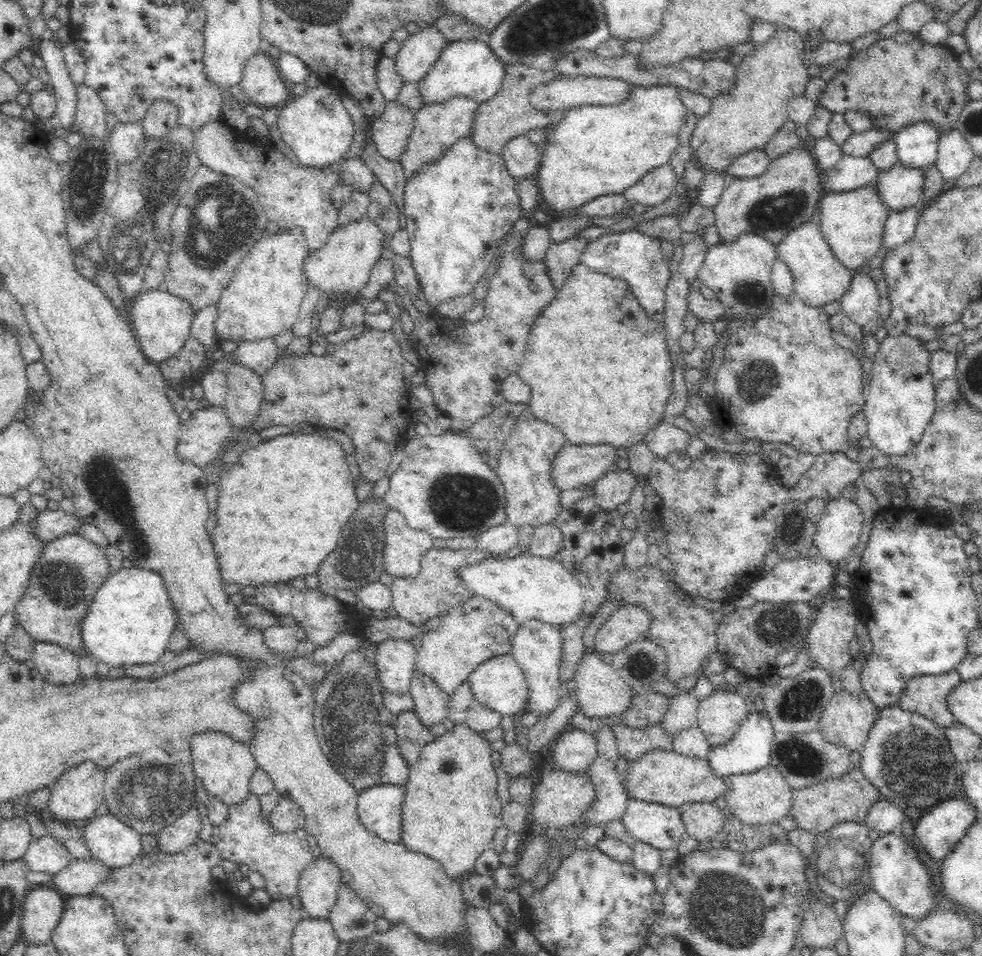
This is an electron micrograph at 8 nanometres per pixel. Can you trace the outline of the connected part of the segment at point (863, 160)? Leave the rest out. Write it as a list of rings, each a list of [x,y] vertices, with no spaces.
[[[843,154],[842,158],[824,174],[825,190],[835,193],[847,193],[874,183],[879,170],[868,156]]]

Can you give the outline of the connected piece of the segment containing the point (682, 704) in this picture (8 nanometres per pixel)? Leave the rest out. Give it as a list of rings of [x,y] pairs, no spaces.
[[[693,691],[681,692],[669,701],[669,707],[660,725],[669,734],[675,735],[697,724],[697,710],[701,700]]]

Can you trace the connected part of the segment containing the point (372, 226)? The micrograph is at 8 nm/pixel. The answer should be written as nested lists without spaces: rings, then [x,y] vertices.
[[[370,218],[358,219],[347,225],[338,226],[327,238],[324,246],[308,254],[304,260],[304,277],[308,284],[316,285],[328,296],[340,293],[357,294],[368,282],[370,270],[383,256],[383,249],[390,244],[390,238],[382,233],[378,224]]]

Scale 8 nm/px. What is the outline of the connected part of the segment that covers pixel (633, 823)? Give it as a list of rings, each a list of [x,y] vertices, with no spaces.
[[[630,798],[621,818],[628,840],[640,840],[656,849],[674,848],[683,837],[685,826],[680,809]]]

